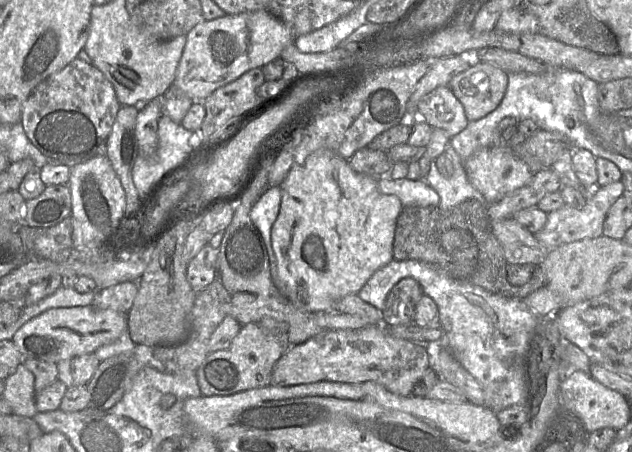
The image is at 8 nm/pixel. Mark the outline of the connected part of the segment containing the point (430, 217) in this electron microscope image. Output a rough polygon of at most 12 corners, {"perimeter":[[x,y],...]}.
{"perimeter":[[403,206],[394,259],[506,298],[546,286],[508,282],[488,206]]}

